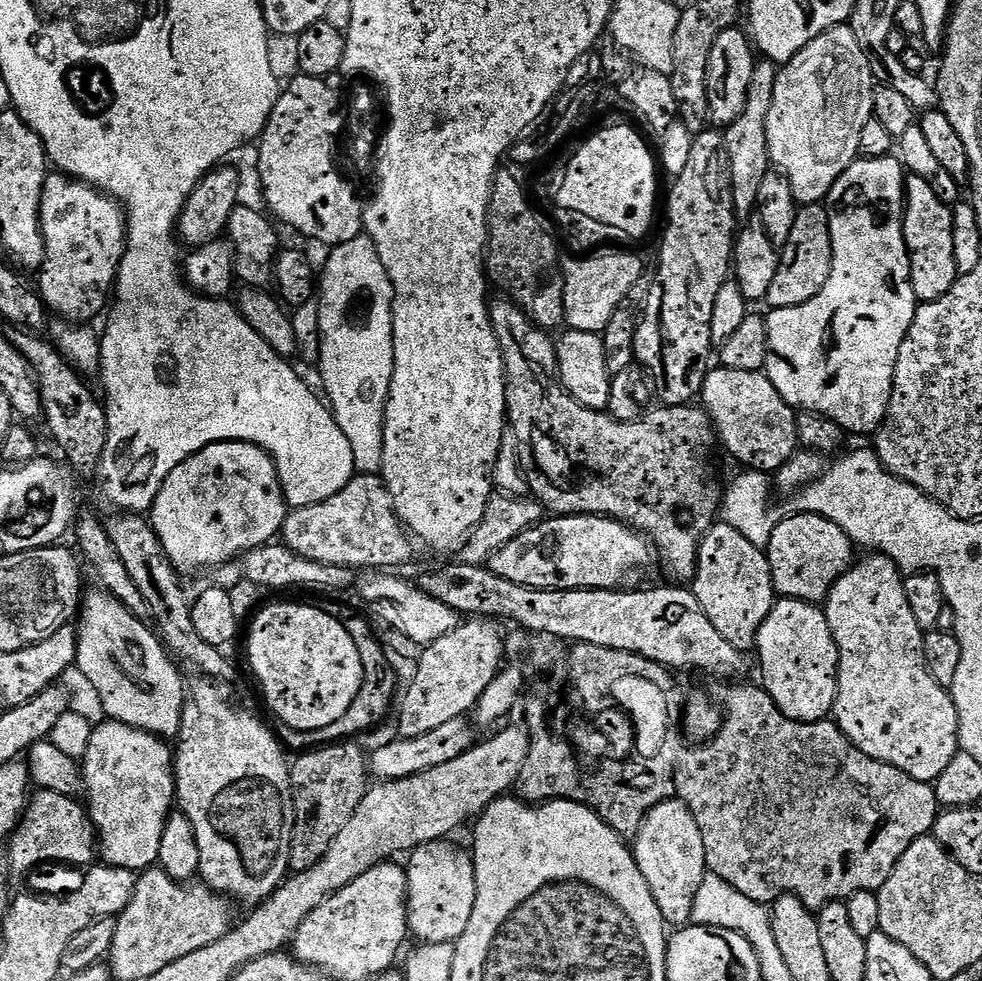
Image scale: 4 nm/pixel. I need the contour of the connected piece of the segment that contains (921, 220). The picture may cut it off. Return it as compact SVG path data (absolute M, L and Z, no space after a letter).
M913 175L904 181L904 241L912 263L912 285L917 301L942 298L958 278L954 266L952 208L941 202L924 178Z

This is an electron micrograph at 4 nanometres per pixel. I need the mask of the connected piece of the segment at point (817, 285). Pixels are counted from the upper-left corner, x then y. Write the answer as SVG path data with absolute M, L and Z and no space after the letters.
M823 203L806 204L797 211L794 227L790 229L790 238L779 249L780 265L778 274L770 286L770 294L766 301L769 309L802 306L826 286L826 278L830 278L832 265L832 243L830 242L830 222L828 209Z

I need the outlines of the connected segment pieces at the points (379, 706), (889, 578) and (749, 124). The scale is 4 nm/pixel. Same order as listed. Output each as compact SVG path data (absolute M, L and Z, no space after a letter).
M347 617L344 620L344 625L350 634L350 638L354 638L354 646L358 646L358 658L362 658L362 666L364 667L362 686L358 690L354 702L350 702L350 710L346 710L346 714L342 714L342 718L338 718L338 722L330 722L330 726L322 726L322 730L299 732L290 726L280 724L278 728L279 739L289 749L292 747L300 748L296 750L311 750L337 742L344 742L349 738L356 738L359 732L368 732L375 724L382 723L387 718L388 711L391 708L393 711L394 701L398 696L398 688L396 692L396 672L392 669L392 660L388 657L387 650L380 645L380 640L376 637L375 630L362 617Z
M868 554L864 561L853 563L848 573L842 578L838 578L838 582L830 590L826 607L824 608L824 617L828 619L830 630L834 634L834 642L838 646L838 654L840 655L840 665L836 671L836 707L834 709L834 719L840 732L846 734L846 738L850 738L850 742L854 746L858 746L858 750L862 750L862 754L866 754L870 758L874 758L883 764L894 766L898 770L904 771L910 777L917 779L918 782L932 784L942 774L942 770L946 770L946 766L950 766L950 762L960 751L960 739L958 738L958 710L952 701L951 691L942 686L938 686L938 682L934 682L934 678L930 678L930 670L926 670L926 662L924 661L924 632L918 626L918 622L914 622L914 614L910 611L910 605L906 603L906 594L904 593L904 576L896 563L889 556L883 554Z
M761 59L754 66L754 74L750 78L750 94L746 94L746 110L734 118L729 128L723 129L724 145L728 155L728 173L732 187L732 201L737 217L748 218L757 211L758 189L762 187L762 178L770 171L768 143L766 142L766 114L770 110L770 102L774 100L774 82L777 65L771 60Z

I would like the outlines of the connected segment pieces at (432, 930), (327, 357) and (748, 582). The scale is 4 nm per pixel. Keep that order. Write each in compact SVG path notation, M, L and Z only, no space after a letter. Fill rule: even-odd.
M445 838L443 840L435 840L434 842L426 842L422 846L413 848L406 860L406 871L408 873L408 931L413 937L417 936L417 941L426 944L451 943L459 940L460 936L466 930L466 926L470 926L470 914L474 914L474 902L476 901L476 871L474 870L472 853L465 845L463 848L462 845L455 844L454 841L455 839Z
M367 234L335 245L329 252L324 277L318 280L318 369L324 383L323 395L342 434L346 434L346 442L350 442L356 472L376 474L384 467L384 411L394 374L392 283ZM366 290L372 302L370 313L364 312L359 296Z
M716 523L707 529L708 533L705 531L701 535L696 574L690 581L690 587L698 598L698 606L702 606L706 618L710 618L710 623L714 625L714 630L718 630L730 646L748 654L756 647L762 622L766 622L775 606L778 593L772 581L767 551L754 546L750 538L738 534L734 526Z

